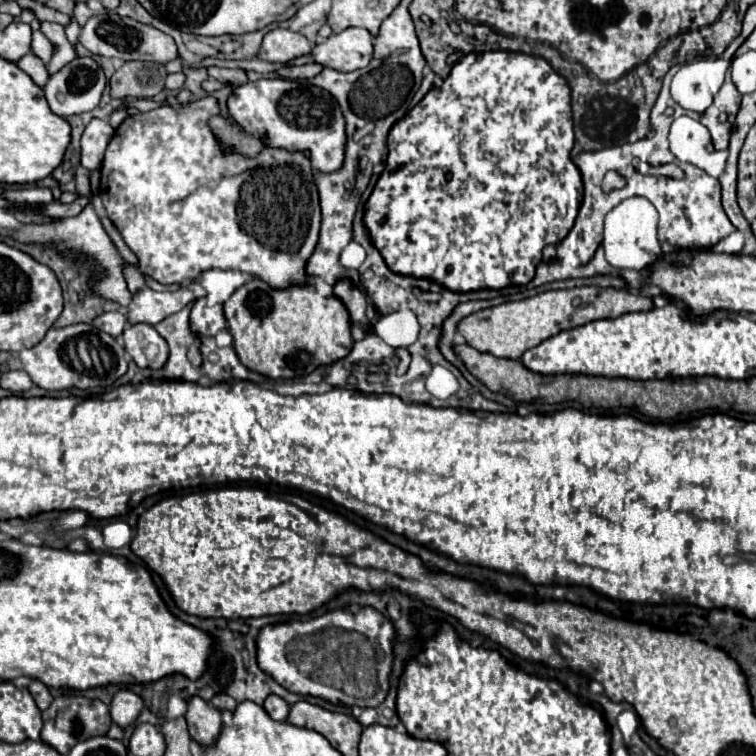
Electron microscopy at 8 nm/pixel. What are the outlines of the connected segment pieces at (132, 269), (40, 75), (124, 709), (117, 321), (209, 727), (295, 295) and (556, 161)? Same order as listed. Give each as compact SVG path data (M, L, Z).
M125 262L125 264L123 264L123 276L125 276L125 282L127 282L131 294L137 294L137 292L145 286L145 276L139 272L137 264Z
M29 52L27 56L23 56L23 58L17 62L17 66L19 66L21 70L25 70L25 72L33 78L35 84L39 84L41 88L45 86L47 78L49 78L49 72L47 72L47 64L45 64L41 58L35 58L35 56Z
M121 688L111 702L111 718L119 726L129 726L143 710L143 700L129 688Z
M107 312L107 314L101 314L99 318L95 318L91 324L95 328L107 332L109 336L121 336L121 332L127 324L127 318L121 312Z
M199 696L187 698L185 720L189 726L191 738L197 740L201 746L209 746L211 742L215 742L223 724L219 710Z
M253 278L225 302L225 318L241 364L269 378L307 376L321 364L345 358L353 348L347 308L337 296L321 296L313 284L273 288L261 278Z
M483 52L463 56L445 78L439 88L427 92L427 96L389 132L387 138L387 162L385 170L379 176L367 204L363 222L373 246L381 252L383 260L395 274L427 278L439 286L453 292L475 292L475 290L501 290L505 286L523 286L527 284L537 264L541 262L541 252L549 244L559 244L571 230L583 200L583 180L577 166L571 160L573 148L573 122L571 122L571 90L567 80L559 76L543 58L517 54L517 52Z

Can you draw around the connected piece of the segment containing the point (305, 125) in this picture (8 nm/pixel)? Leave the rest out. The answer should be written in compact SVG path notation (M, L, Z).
M265 78L237 86L227 100L229 114L245 128L245 132L263 138L269 146L285 150L311 152L313 168L319 172L335 172L343 164L345 120L335 98L329 92L299 80Z

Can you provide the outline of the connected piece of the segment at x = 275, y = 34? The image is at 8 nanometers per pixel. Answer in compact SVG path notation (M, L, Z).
M275 28L265 34L259 50L259 58L275 64L287 64L293 58L299 58L309 52L311 52L311 44L303 34L285 28Z

